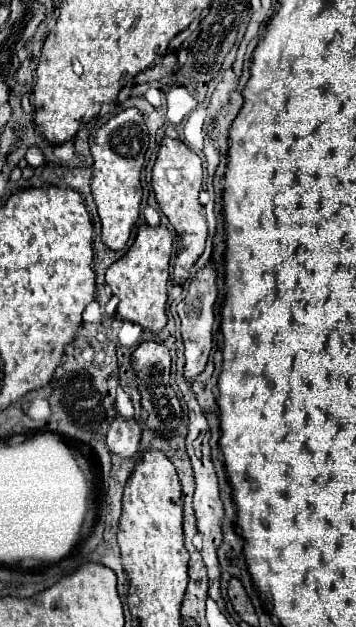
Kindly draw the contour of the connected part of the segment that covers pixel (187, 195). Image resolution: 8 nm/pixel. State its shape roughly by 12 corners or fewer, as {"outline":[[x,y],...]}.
{"outline":[[164,137],[152,189],[178,235],[174,283],[204,253],[202,161]]}

